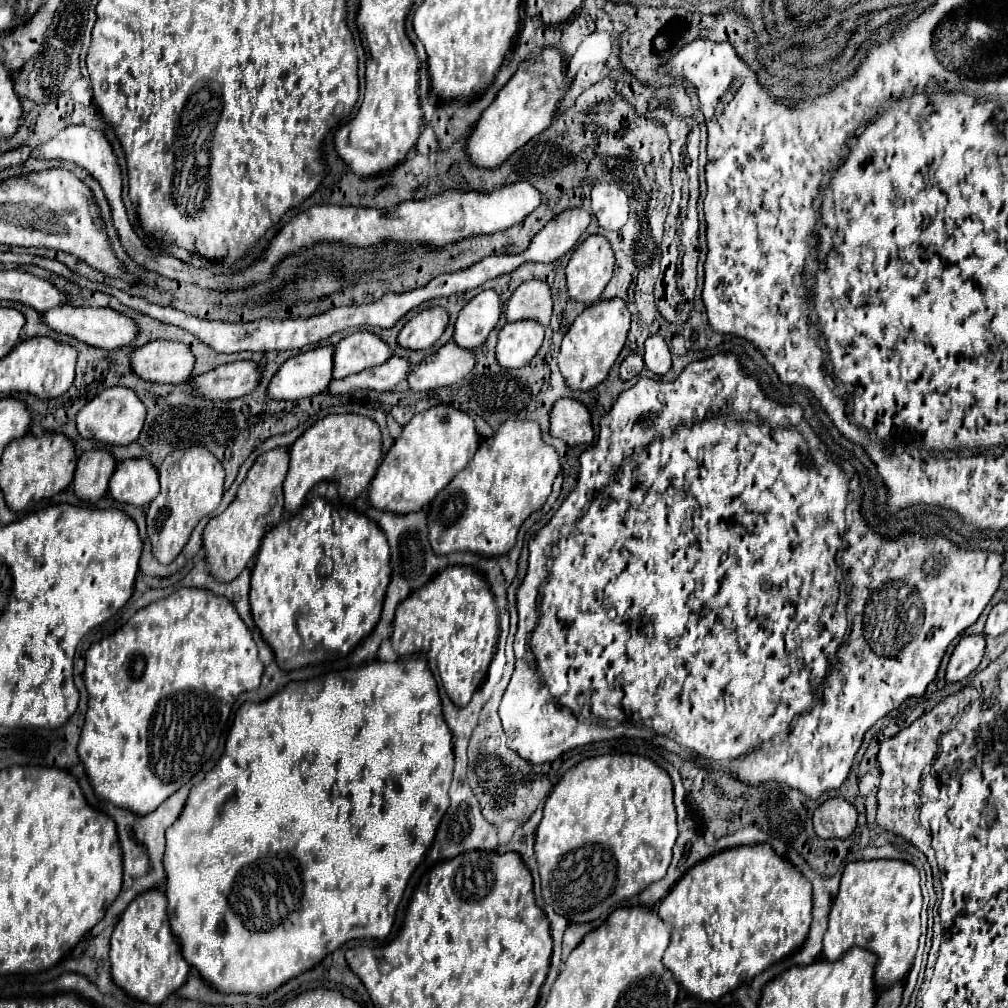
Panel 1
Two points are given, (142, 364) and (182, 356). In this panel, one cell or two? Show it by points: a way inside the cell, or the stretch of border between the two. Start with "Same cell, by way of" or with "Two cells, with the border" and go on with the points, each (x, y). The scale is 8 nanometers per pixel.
Same cell, by way of (162, 359)

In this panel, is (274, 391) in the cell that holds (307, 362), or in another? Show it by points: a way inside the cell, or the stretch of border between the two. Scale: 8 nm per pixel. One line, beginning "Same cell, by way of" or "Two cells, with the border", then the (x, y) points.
Same cell, by way of (291, 376)

